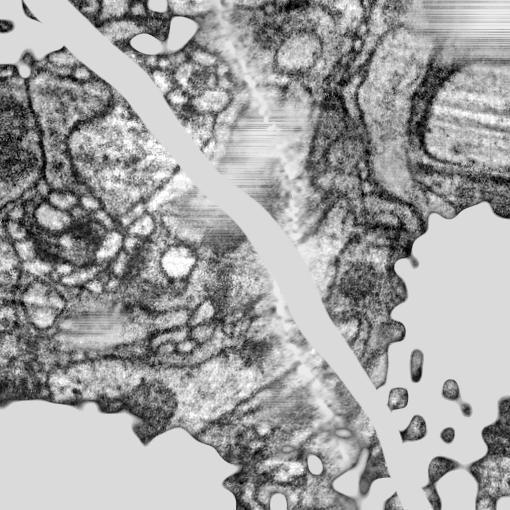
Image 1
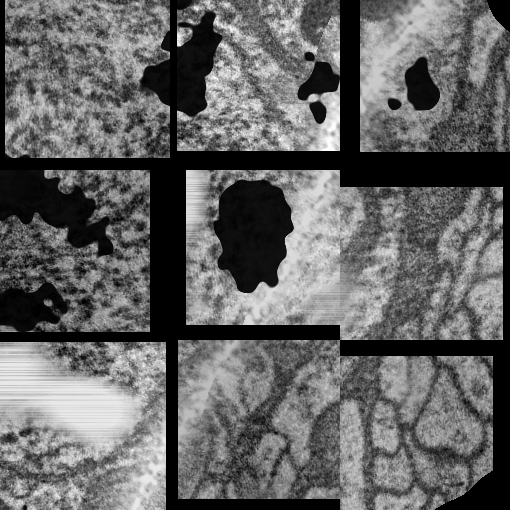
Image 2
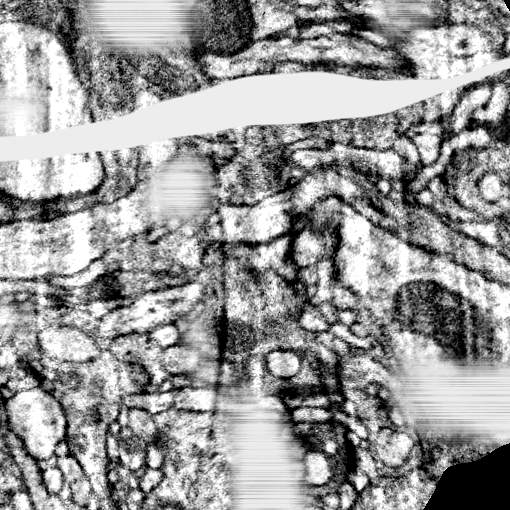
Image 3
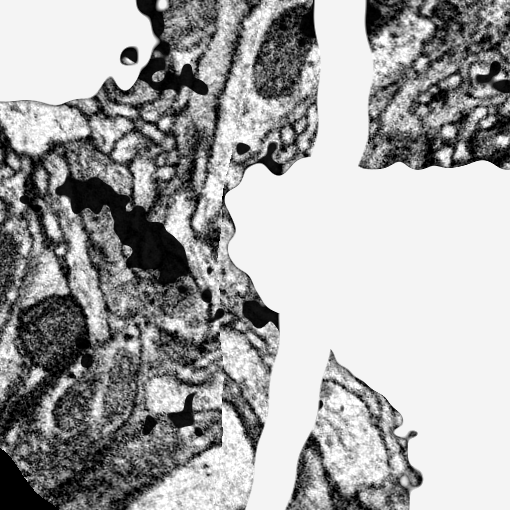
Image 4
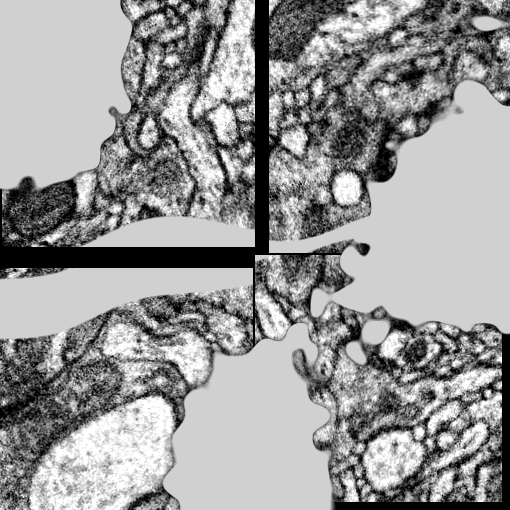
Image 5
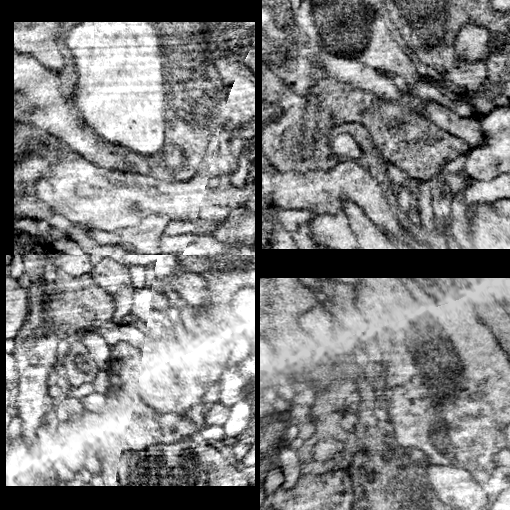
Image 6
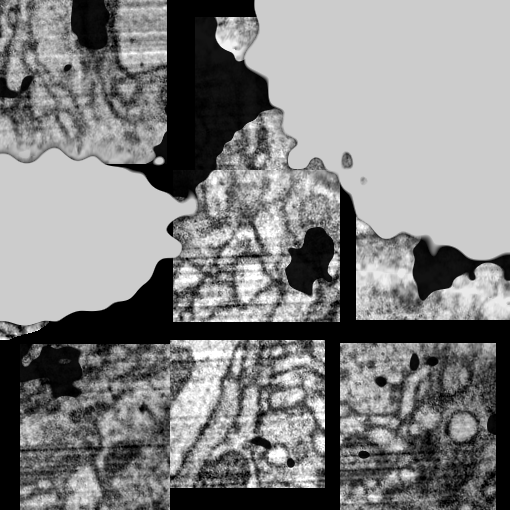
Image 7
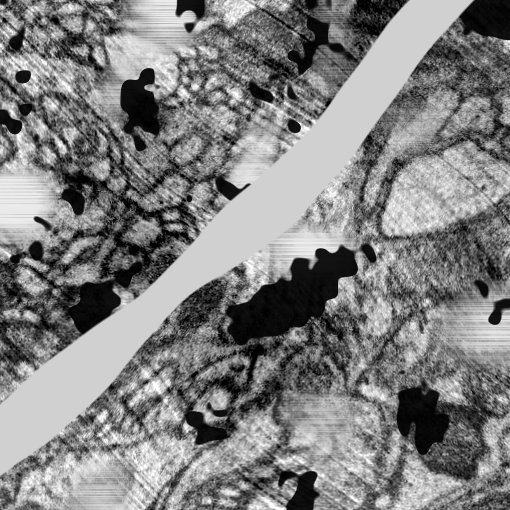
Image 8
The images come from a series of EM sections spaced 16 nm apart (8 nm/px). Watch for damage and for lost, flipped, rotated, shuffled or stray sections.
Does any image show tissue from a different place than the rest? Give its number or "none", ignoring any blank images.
2

